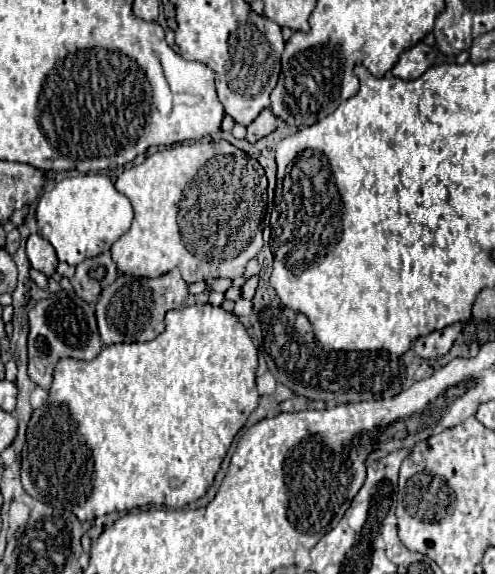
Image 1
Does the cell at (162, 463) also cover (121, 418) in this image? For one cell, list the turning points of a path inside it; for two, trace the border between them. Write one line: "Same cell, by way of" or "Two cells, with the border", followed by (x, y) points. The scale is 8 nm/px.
Same cell, by way of (152, 464), (136, 441)

